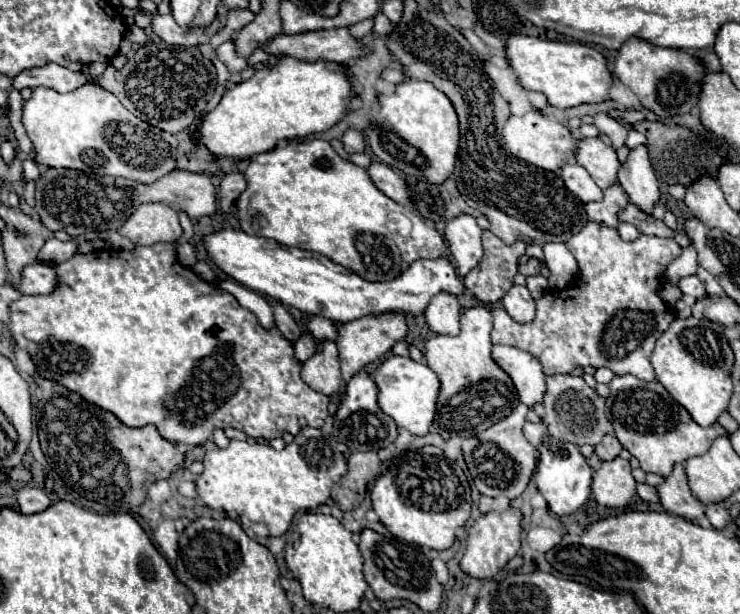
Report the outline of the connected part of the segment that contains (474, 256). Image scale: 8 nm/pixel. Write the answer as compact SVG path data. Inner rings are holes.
M462 214L446 224L444 228L448 248L454 256L456 270L464 278L482 258L482 244L480 244L480 226L468 214Z

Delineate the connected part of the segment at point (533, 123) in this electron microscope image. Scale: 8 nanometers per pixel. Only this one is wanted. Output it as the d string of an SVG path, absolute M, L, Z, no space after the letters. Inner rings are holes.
M528 112L524 116L510 116L508 122L504 124L502 136L504 136L504 144L510 154L514 154L516 158L528 164L534 164L536 168L544 168L552 172L564 166L564 162L572 158L576 150L576 138L570 134L570 130L564 124L552 118L546 118L540 112Z

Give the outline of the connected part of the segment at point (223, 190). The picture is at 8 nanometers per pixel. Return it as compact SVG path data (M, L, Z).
M232 172L232 174L226 174L222 176L220 180L220 208L230 214L232 212L232 206L234 206L234 200L238 198L238 194L246 188L246 180L240 172Z

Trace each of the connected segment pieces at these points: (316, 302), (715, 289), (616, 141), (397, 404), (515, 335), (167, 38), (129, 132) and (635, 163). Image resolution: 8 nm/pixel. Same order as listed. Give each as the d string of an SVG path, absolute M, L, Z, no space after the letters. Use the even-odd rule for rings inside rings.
M218 230L202 238L202 246L206 250L208 260L218 266L224 274L240 282L242 286L280 300L286 306L294 306L306 314L316 314L328 318L332 322L352 322L366 314L386 312L386 310L402 310L420 314L426 310L430 298L440 290L450 292L454 296L464 294L464 284L458 278L454 266L444 260L416 260L406 272L388 282L368 282L354 274L352 270L332 262L330 258L284 246L276 240L248 236L242 230Z
M698 266L696 276L698 276L698 280L704 284L704 288L706 288L706 292L708 292L710 296L724 296L724 290L720 288L718 280L716 280L710 272L706 272L704 268L700 268L700 266Z
M596 114L593 117L594 125L598 126L598 130L606 136L612 138L612 146L614 150L618 150L620 146L624 146L624 140L626 140L626 134L628 134L628 128L624 124L620 124L618 120L610 118L608 114Z
M402 356L386 358L376 368L374 382L378 386L380 410L388 414L398 424L398 428L406 428L416 436L428 434L428 428L436 414L436 396L440 390L440 382L438 382L438 376L426 364L420 364Z
M588 220L586 226L566 242L566 246L578 260L580 272L576 284L562 290L550 290L542 298L538 298L536 318L530 324L518 324L502 308L494 308L492 344L506 344L530 352L542 364L542 372L548 376L568 374L574 368L582 366L606 366L618 376L634 374L640 380L652 380L654 368L650 364L650 354L654 350L654 342L674 320L672 308L668 308L658 296L660 274L674 258L680 256L682 248L674 240L664 240L656 236L640 236L634 242L624 242L614 228L600 226L592 220Z
M158 14L152 16L150 28L166 44L178 44L178 46L196 46L198 38L204 34L202 28L194 28L194 30L180 28L170 14L168 16L158 16Z
M84 64L82 72L92 80L80 88L60 94L50 88L34 88L22 108L22 124L34 144L36 162L52 168L74 168L100 176L122 176L128 180L152 184L176 168L176 136L154 128L132 112L120 100L104 90L94 78L100 78L106 64Z
M644 146L630 150L626 164L622 164L618 170L618 182L630 204L640 208L644 214L652 214L660 200L660 190Z

